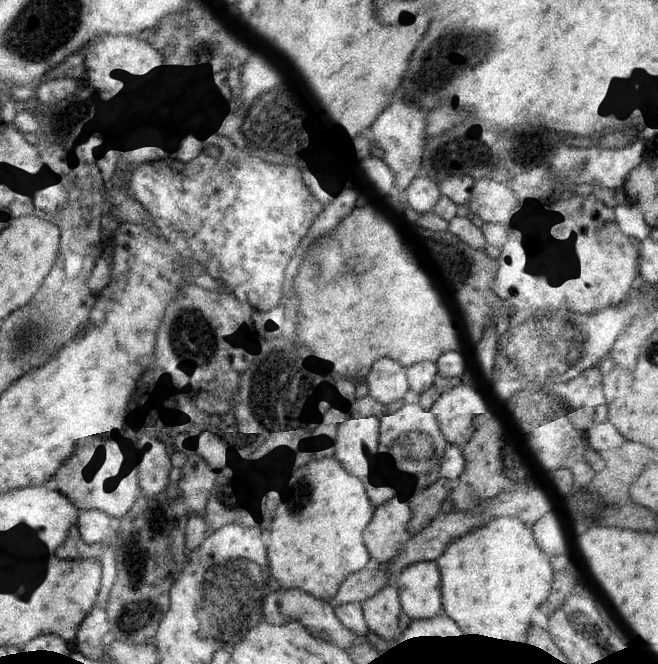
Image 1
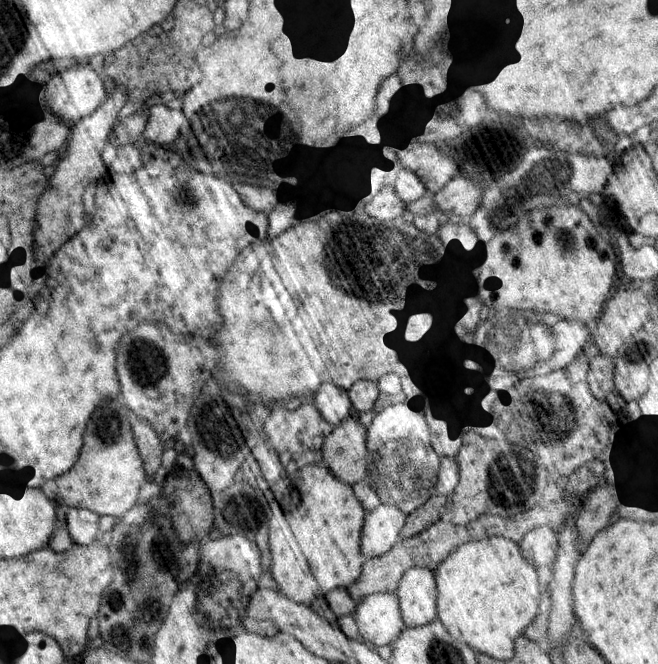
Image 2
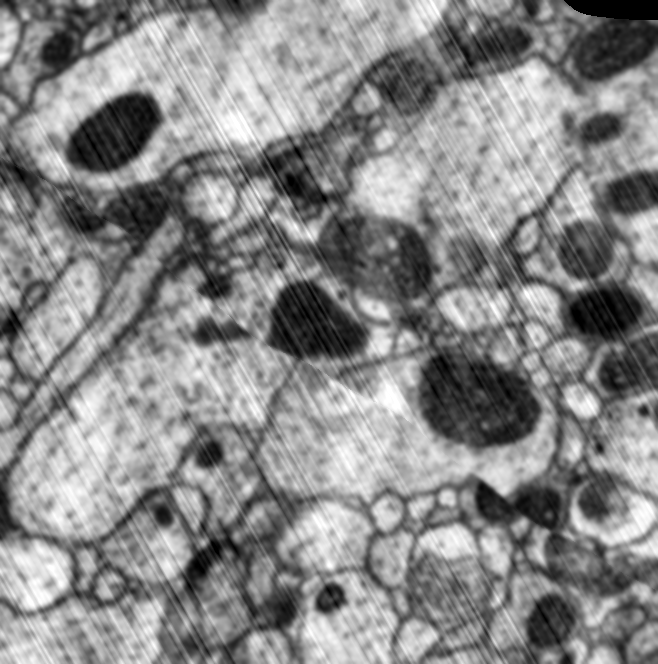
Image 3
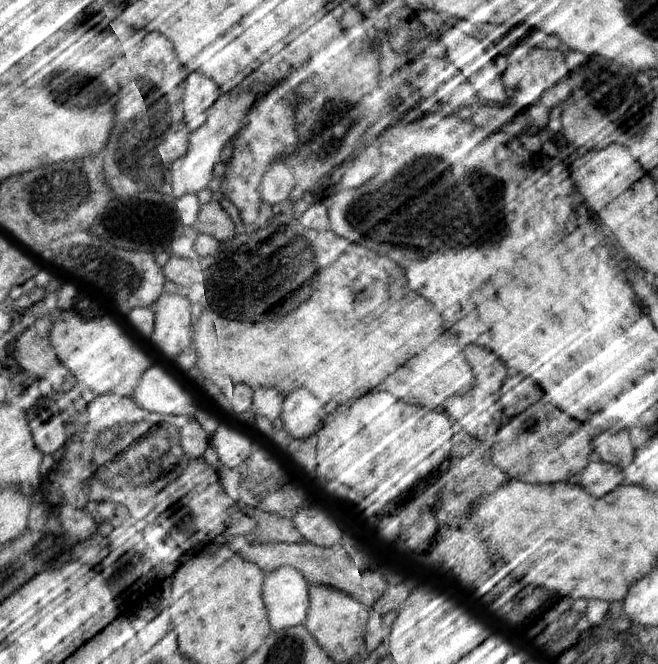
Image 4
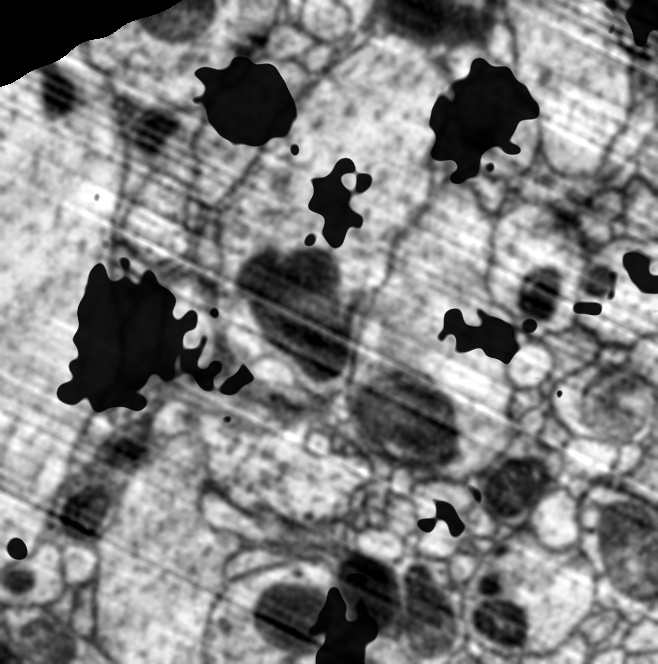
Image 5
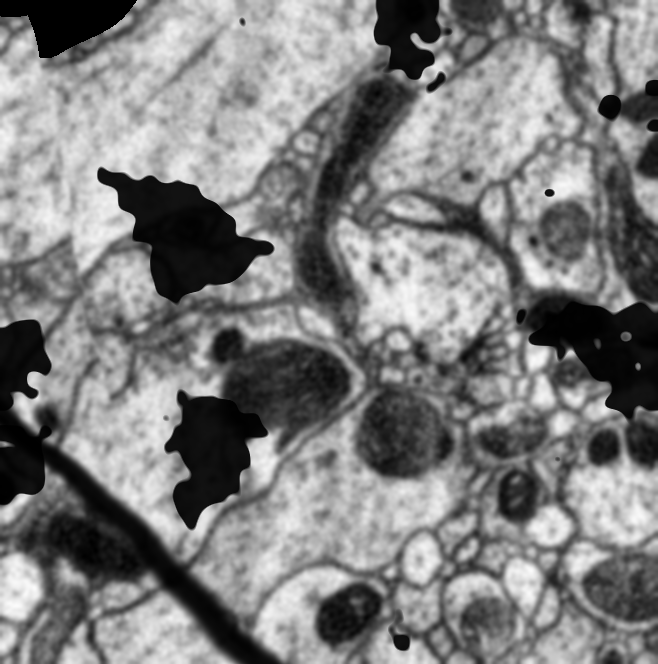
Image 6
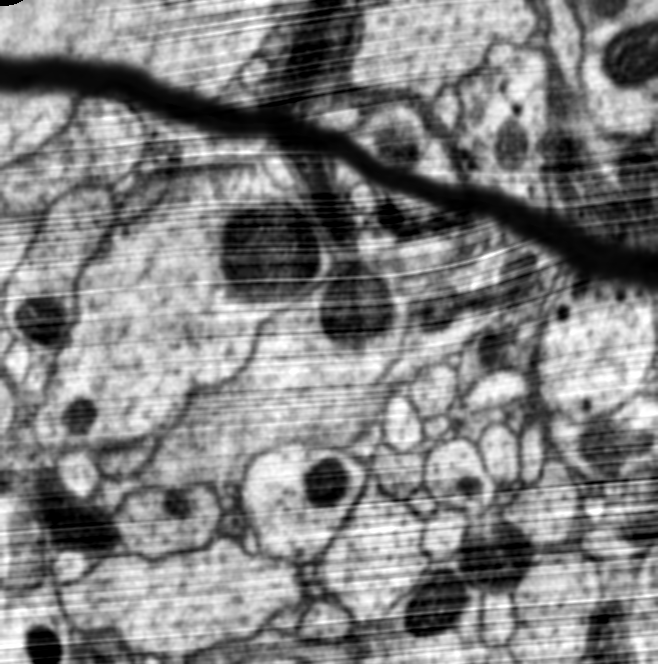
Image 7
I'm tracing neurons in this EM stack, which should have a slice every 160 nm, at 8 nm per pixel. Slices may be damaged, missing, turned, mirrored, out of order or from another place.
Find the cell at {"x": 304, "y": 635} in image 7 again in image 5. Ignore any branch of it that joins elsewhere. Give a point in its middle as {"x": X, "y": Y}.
{"x": 645, "y": 217}

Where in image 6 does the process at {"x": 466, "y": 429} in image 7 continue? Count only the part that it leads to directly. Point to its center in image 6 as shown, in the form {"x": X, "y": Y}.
{"x": 493, "y": 555}

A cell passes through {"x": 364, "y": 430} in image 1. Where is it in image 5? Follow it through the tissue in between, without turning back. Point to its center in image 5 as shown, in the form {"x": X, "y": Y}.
{"x": 569, "y": 349}

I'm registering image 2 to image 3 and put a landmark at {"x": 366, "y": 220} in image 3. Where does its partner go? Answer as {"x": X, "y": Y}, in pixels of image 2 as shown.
{"x": 225, "y": 101}

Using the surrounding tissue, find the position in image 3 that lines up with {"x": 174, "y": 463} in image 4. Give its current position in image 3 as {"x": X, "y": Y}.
{"x": 557, "y": 569}

